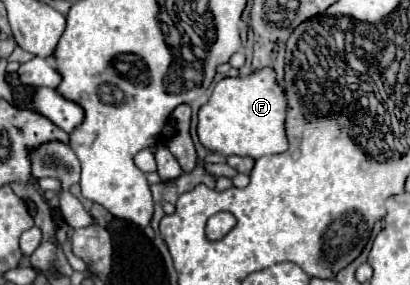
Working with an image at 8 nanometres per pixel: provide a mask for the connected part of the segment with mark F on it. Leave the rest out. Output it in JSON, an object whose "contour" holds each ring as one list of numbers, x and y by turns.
{"contour":[[270,67,254,71,248,77,224,77,222,81,216,83,208,103,202,105,200,111,198,111,198,137,200,137,200,143,206,149,222,153,222,155,250,155,252,159,258,159,262,155,284,153,288,149,286,127,284,127,286,109,288,109,288,101,286,101,284,89,278,85,276,71,272,71]]}

